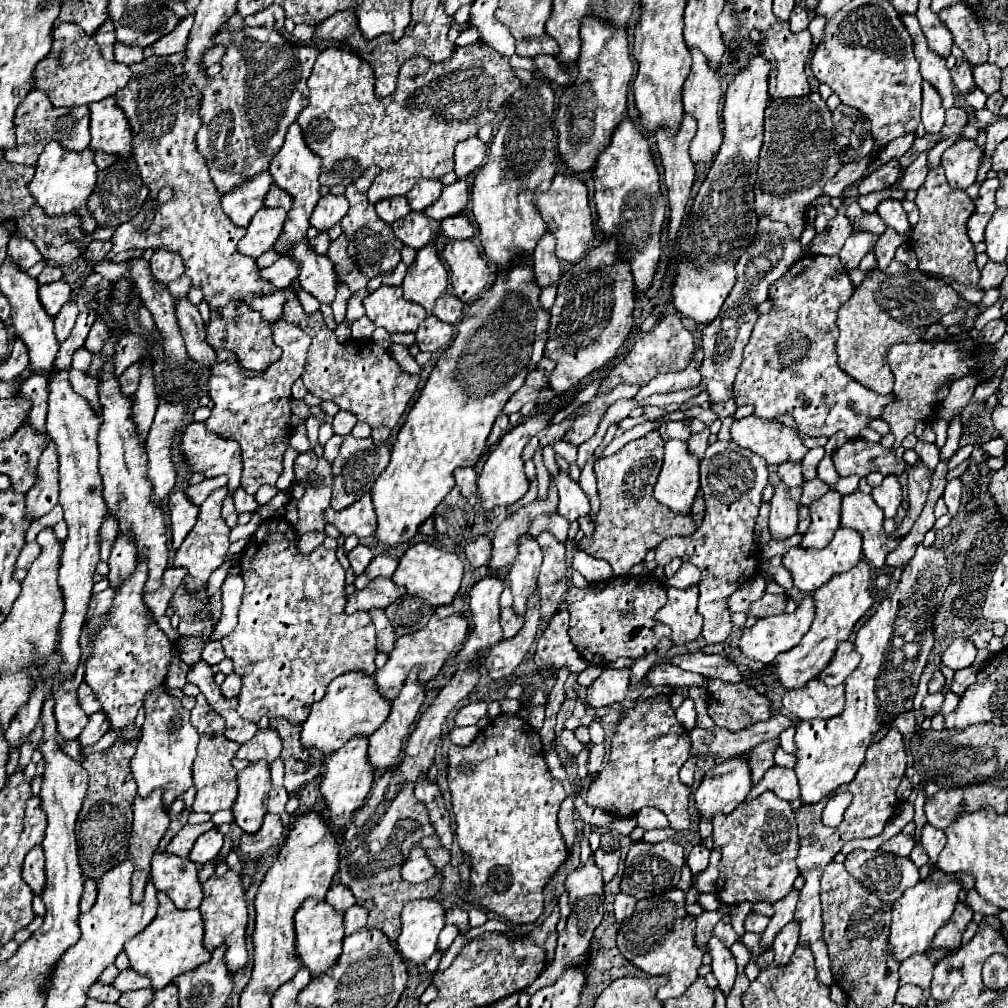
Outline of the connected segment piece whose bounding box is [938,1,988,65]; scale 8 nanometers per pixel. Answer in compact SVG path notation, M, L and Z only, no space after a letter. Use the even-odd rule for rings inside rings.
M960 1L958 5L952 5L950 9L944 9L938 13L940 21L946 25L946 29L954 35L954 45L958 45L970 65L986 63L988 57L988 45L984 39L984 33L974 21L974 13L970 13L970 7L966 1Z

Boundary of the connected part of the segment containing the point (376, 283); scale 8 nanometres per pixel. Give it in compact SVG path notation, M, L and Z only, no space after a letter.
M398 263L398 267L392 273L382 273L378 277L370 279L368 281L368 293L370 291L376 291L382 285L400 285L402 279L404 279L404 275L406 275L406 265L404 263Z

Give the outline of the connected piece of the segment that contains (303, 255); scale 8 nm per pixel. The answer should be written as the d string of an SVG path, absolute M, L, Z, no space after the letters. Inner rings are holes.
M308 239L298 241L292 245L284 257L292 259L298 265L298 281L304 291L314 295L322 303L332 303L336 295L336 277L334 277L334 265L330 265L330 259L326 255L318 255Z

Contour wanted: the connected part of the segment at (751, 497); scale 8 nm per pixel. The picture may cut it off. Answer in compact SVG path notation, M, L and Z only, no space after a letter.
M718 441L706 449L706 455L700 463L700 489L706 499L706 513L702 525L686 537L668 537L656 547L656 565L666 567L674 557L680 557L684 563L692 563L701 571L701 584L697 611L704 618L702 637L706 643L720 643L730 635L732 623L730 613L726 609L726 597L734 593L746 579L758 573L756 565L760 563L760 553L756 553L754 545L754 523L758 517L758 509L762 505L762 491L768 485L768 465L750 449L742 449L734 445L734 441Z

